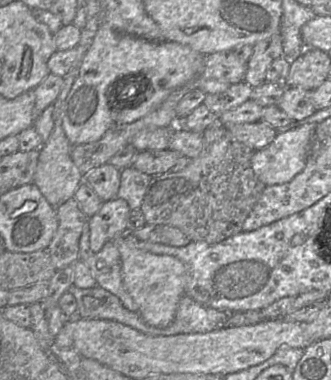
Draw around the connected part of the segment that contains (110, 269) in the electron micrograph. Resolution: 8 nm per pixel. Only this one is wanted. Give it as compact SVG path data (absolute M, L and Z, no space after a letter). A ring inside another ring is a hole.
M86 221L79 240L79 260L83 261L87 265L98 286L115 295L127 310L138 312L137 305L126 291L122 281L121 258L118 249L112 241L108 241L104 244L100 251L93 252L90 249L89 236L90 229L88 221Z

